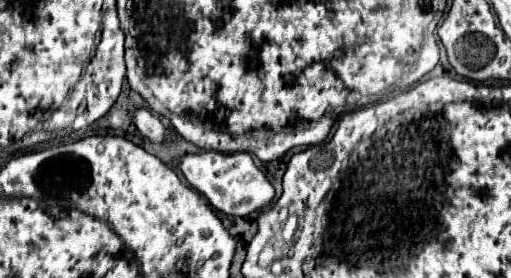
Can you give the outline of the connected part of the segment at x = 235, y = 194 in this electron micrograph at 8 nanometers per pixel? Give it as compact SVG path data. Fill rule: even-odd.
M202 151L202 153L186 153L180 159L180 171L186 181L204 195L210 205L226 215L250 215L256 209L268 205L274 197L274 187L264 177L264 173L254 165L248 153L218 153L218 151Z

